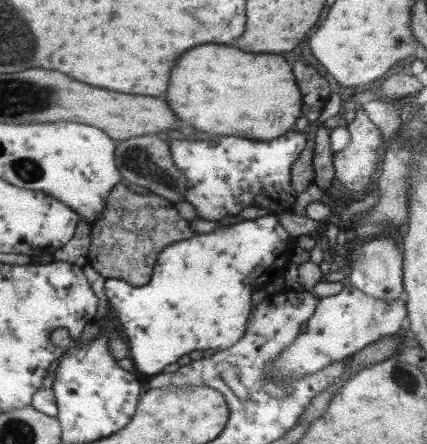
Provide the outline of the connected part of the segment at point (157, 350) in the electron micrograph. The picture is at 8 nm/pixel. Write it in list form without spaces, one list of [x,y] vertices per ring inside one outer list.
[[[269,214],[226,227],[224,232],[218,228],[166,246],[158,256],[150,282],[142,287],[134,287],[117,277],[106,279],[104,292],[121,324],[121,334],[130,346],[135,368],[142,374],[154,376],[194,350],[214,353],[234,346],[244,336],[251,313],[252,292],[283,275],[294,247],[294,237],[282,227],[277,215]]]

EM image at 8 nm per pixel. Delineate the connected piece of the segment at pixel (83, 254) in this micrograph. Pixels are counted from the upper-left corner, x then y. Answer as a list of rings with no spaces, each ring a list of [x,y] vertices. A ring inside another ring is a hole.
[[[80,216],[72,240],[52,254],[54,260],[77,264],[77,266],[84,268],[86,264],[88,264],[87,255],[90,246],[90,238],[91,225],[85,221],[85,218],[81,218]]]

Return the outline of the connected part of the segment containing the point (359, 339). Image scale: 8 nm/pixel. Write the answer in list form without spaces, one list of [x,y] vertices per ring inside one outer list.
[[[350,285],[336,295],[319,298],[314,315],[306,322],[296,340],[275,358],[273,364],[263,370],[263,389],[277,399],[289,395],[292,382],[316,374],[316,371],[325,369],[329,364],[346,362],[353,354],[378,339],[402,334],[400,324],[406,316],[403,298],[392,299],[391,303],[387,303],[384,299],[368,296]]]

